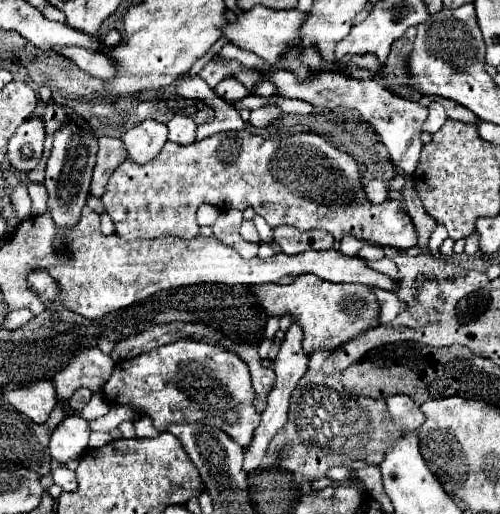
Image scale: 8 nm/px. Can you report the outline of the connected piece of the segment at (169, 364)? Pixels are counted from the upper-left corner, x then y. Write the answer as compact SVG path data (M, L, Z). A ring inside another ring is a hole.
M180 339L130 361L116 363L114 373L104 385L104 395L110 405L130 405L138 413L150 415L158 429L178 421L202 421L222 427L242 447L250 443L254 427L260 423L260 415L254 409L256 393L248 365L234 351L194 339Z

